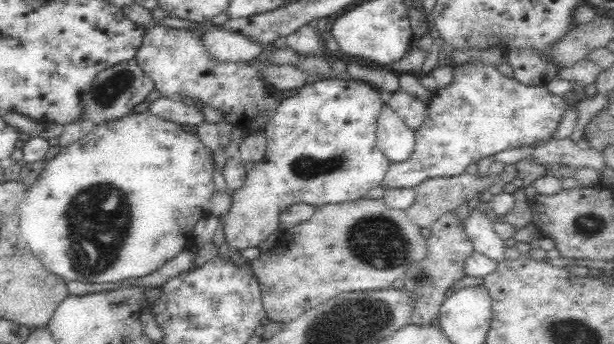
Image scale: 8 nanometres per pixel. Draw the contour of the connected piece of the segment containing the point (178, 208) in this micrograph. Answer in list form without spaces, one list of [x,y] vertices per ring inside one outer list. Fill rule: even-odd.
[[[132,111],[121,119],[101,122],[97,124],[85,137],[71,145],[62,147],[49,161],[45,161],[44,169],[38,179],[29,189],[26,189],[25,197],[20,204],[20,234],[27,242],[33,255],[49,270],[49,272],[65,278],[65,281],[80,281],[83,283],[119,283],[123,280],[142,280],[145,275],[157,271],[167,261],[173,259],[183,251],[183,245],[187,239],[191,239],[195,224],[203,219],[209,212],[211,196],[215,193],[213,184],[213,151],[206,148],[197,134],[183,130],[182,124],[167,121],[149,112],[133,113]],[[89,241],[93,245],[87,245],[83,249],[79,243]]]

